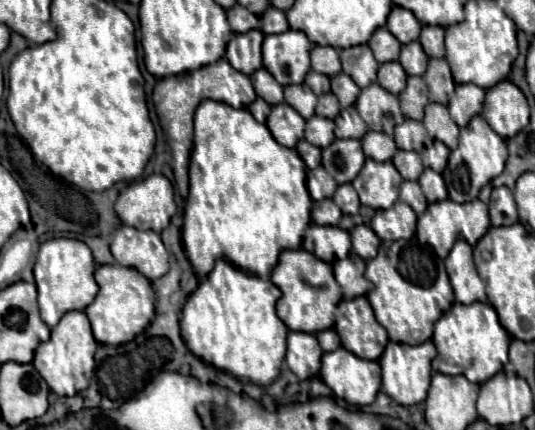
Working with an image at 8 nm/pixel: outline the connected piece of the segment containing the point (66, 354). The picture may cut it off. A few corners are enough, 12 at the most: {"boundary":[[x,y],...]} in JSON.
{"boundary":[[66,312],[34,368],[58,396],[74,396],[94,376],[84,312]]}

